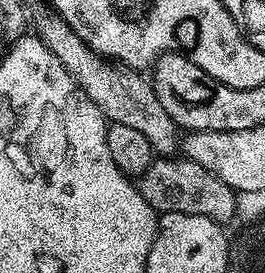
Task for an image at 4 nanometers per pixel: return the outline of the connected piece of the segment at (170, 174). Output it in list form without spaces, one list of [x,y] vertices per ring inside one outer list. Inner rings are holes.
[[[158,156],[146,173],[137,179],[138,191],[148,200],[150,207],[162,214],[179,210],[192,216],[208,216],[213,222],[227,224],[238,214],[236,193],[224,180],[220,180],[208,168],[196,164],[185,156]]]

